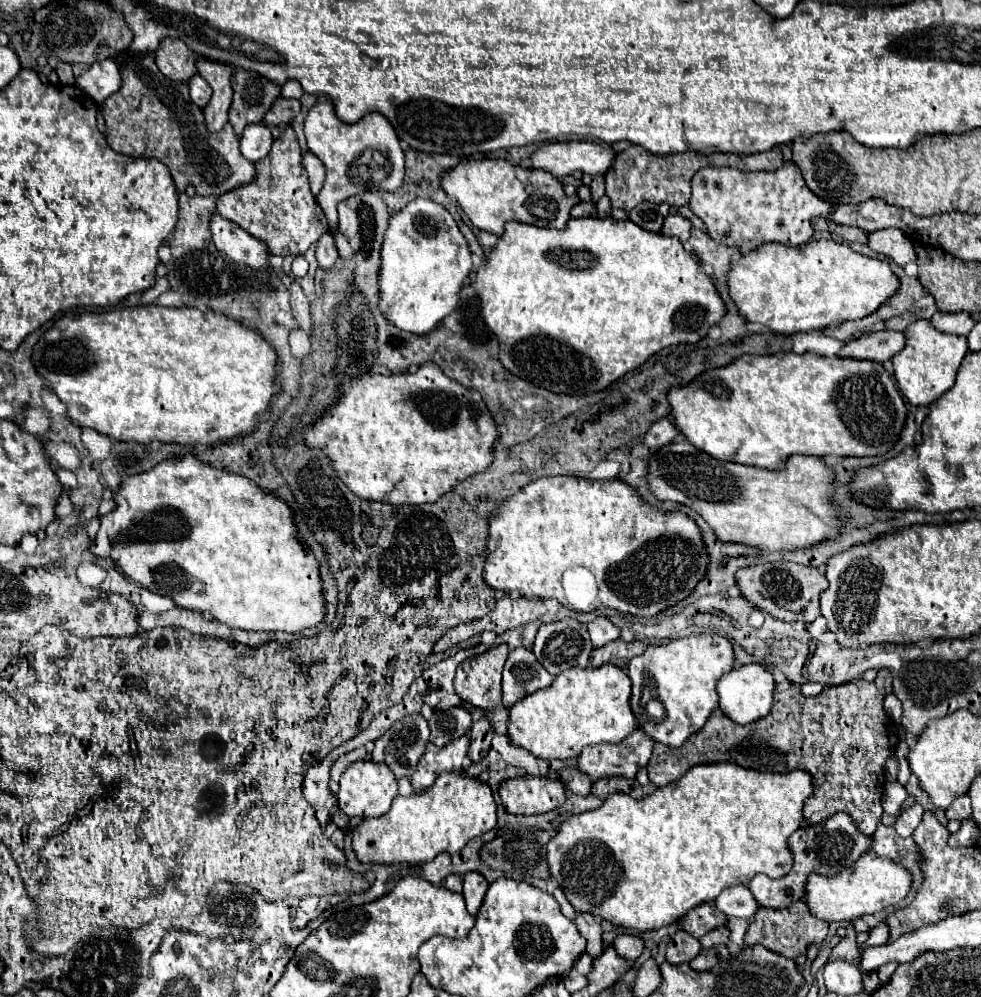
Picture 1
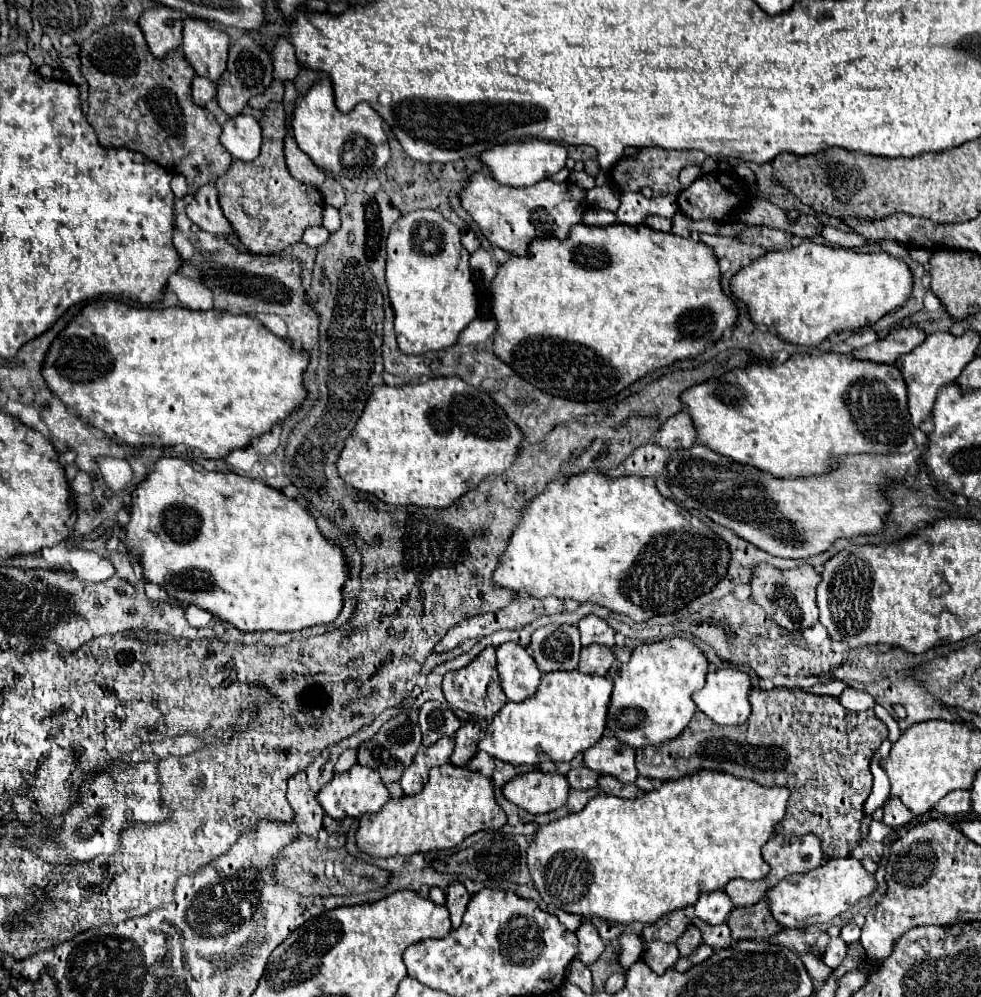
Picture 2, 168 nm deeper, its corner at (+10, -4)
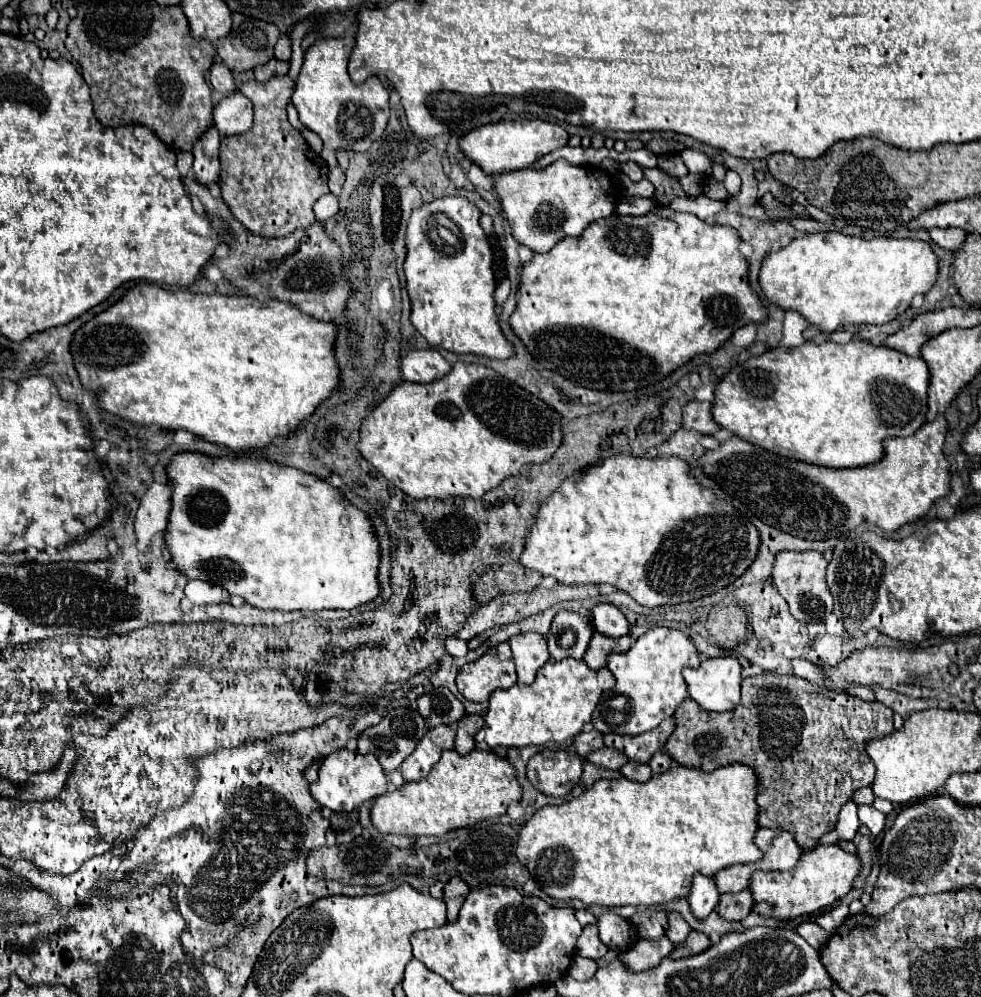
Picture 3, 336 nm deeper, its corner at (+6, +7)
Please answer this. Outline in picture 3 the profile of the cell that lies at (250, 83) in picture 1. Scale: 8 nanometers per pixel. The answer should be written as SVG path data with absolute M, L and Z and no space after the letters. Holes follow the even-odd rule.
M234 13L232 31L216 49L230 71L246 73L254 67L266 65L274 57L274 45L278 39L280 31L276 25Z

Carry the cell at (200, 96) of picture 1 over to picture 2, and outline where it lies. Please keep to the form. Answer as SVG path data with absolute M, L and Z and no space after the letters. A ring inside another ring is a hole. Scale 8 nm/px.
M196 76L194 82L192 82L192 98L200 106L204 106L206 102L210 102L210 100L216 98L216 84L210 78Z

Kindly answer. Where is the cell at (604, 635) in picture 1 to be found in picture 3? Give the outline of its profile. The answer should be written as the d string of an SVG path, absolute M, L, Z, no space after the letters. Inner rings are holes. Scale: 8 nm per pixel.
M600 603L592 609L594 629L608 637L622 637L628 633L628 621L622 611L612 603Z

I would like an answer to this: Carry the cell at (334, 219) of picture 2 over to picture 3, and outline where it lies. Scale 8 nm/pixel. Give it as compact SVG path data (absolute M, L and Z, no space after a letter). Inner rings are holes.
M334 167L330 169L330 193L332 195L340 195L340 189L342 189L342 183L344 183L344 173L340 167Z

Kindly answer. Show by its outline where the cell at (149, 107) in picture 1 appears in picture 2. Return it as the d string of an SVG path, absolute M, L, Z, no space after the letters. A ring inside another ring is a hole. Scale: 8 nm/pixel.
M118 18L114 24L98 28L88 40L82 42L78 60L80 72L88 82L86 118L104 148L132 148L134 152L140 152L164 166L168 172L184 174L190 192L194 192L198 186L204 186L206 182L216 182L218 174L222 174L230 166L232 156L218 140L222 130L220 124L206 108L194 104L190 96L190 86L196 72L184 58L182 50L170 50L170 54L166 54L164 58L156 58L150 52L138 22L130 18Z

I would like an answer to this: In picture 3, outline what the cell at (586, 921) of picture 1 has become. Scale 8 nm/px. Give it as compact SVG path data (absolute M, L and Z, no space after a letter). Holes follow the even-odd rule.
M586 925L582 935L578 937L578 955L588 957L588 959L600 959L608 947L598 939L598 927L596 925Z

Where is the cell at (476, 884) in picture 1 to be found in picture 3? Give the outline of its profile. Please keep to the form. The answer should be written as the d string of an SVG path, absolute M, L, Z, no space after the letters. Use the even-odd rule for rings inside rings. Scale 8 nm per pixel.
M452 877L446 885L444 885L444 903L448 907L448 921L456 921L458 919L458 913L460 913L460 907L468 895L470 887L464 879L460 877Z

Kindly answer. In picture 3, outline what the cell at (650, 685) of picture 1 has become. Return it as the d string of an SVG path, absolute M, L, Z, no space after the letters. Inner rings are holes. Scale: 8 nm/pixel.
M654 627L638 637L638 641L626 653L612 653L606 667L616 677L616 685L610 695L620 695L626 699L600 699L592 725L600 733L640 735L670 719L676 707L688 697L682 669L700 667L700 655L694 641L682 631Z

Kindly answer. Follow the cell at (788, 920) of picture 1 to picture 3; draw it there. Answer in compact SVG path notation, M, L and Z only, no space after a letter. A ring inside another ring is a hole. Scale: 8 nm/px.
M750 889L740 891L740 897L736 897L734 893L724 893L720 897L720 905L718 911L726 921L742 921L744 917L748 917L754 911L754 899L750 895Z

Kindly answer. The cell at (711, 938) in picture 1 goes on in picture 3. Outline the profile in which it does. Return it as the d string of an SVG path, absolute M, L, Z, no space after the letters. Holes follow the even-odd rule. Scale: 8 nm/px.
M678 911L668 913L668 921L670 921L670 929L666 931L668 939L670 939L674 945L684 943L684 941L686 941L686 935L692 931L692 927L682 919L682 915L678 915Z

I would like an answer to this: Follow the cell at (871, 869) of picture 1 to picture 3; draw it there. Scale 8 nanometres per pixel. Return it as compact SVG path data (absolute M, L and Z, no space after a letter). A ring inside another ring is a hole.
M818 845L814 851L804 851L792 871L754 871L750 883L750 891L756 901L754 911L780 921L816 913L828 905L834 905L852 891L852 883L860 875L860 867L860 859L846 853L838 845Z

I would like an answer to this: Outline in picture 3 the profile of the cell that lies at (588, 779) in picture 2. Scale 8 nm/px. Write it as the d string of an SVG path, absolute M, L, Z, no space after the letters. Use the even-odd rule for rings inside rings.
M610 747L598 749L586 757L586 763L594 763L594 765L606 767L606 769L620 769L626 761L628 761L628 757L624 753L610 749Z

